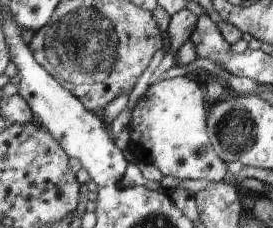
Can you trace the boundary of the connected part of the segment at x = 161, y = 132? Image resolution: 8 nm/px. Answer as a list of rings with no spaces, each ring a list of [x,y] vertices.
[[[178,76],[148,87],[131,111],[128,124],[129,150],[137,162],[152,163],[165,175],[181,180],[206,179],[221,182],[228,179],[227,163],[214,150],[207,137],[207,95],[187,76]]]

